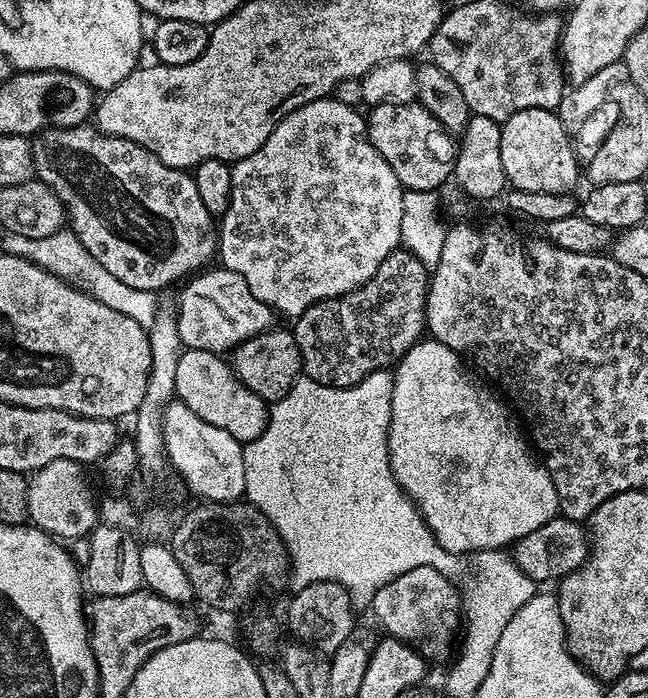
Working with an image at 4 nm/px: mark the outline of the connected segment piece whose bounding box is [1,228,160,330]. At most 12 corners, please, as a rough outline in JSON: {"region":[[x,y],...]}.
{"region":[[70,228],[5,233],[26,257],[150,329],[156,292],[128,286]]}

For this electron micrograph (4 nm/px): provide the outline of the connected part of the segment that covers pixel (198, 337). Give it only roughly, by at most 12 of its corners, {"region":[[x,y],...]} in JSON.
{"region":[[223,266],[193,275],[174,308],[185,349],[224,354],[274,310]]}

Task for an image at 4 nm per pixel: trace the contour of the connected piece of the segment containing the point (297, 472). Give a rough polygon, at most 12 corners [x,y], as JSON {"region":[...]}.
{"region":[[392,372],[301,375],[243,445],[293,589],[367,609],[447,552],[390,470]]}

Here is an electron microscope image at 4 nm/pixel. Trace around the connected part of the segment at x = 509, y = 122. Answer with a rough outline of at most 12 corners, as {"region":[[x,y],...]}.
{"region":[[555,111],[500,125],[512,188],[575,189],[576,152]]}

